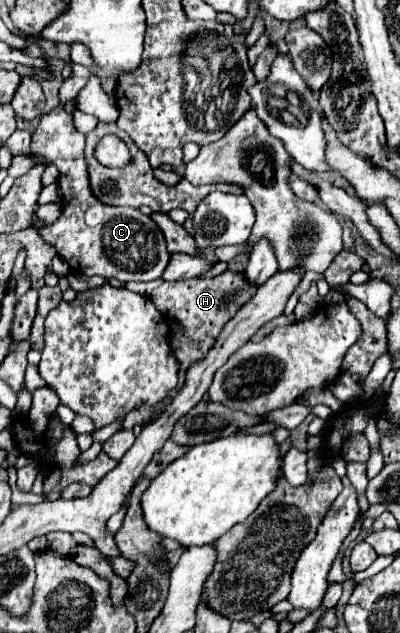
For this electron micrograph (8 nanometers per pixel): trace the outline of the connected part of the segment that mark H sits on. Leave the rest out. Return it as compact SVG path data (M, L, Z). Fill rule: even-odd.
M224 271L216 277L192 277L192 279L178 279L178 281L164 281L160 287L156 287L150 295L154 301L156 309L178 319L180 325L184 325L184 335L186 335L186 345L188 349L180 349L180 333L170 337L170 345L174 345L174 353L180 361L180 381L178 387L184 385L186 371L190 369L192 363L204 359L208 351L214 347L220 331L224 325L236 315L236 311L248 303L256 293L256 287L246 281L244 273L232 273Z

